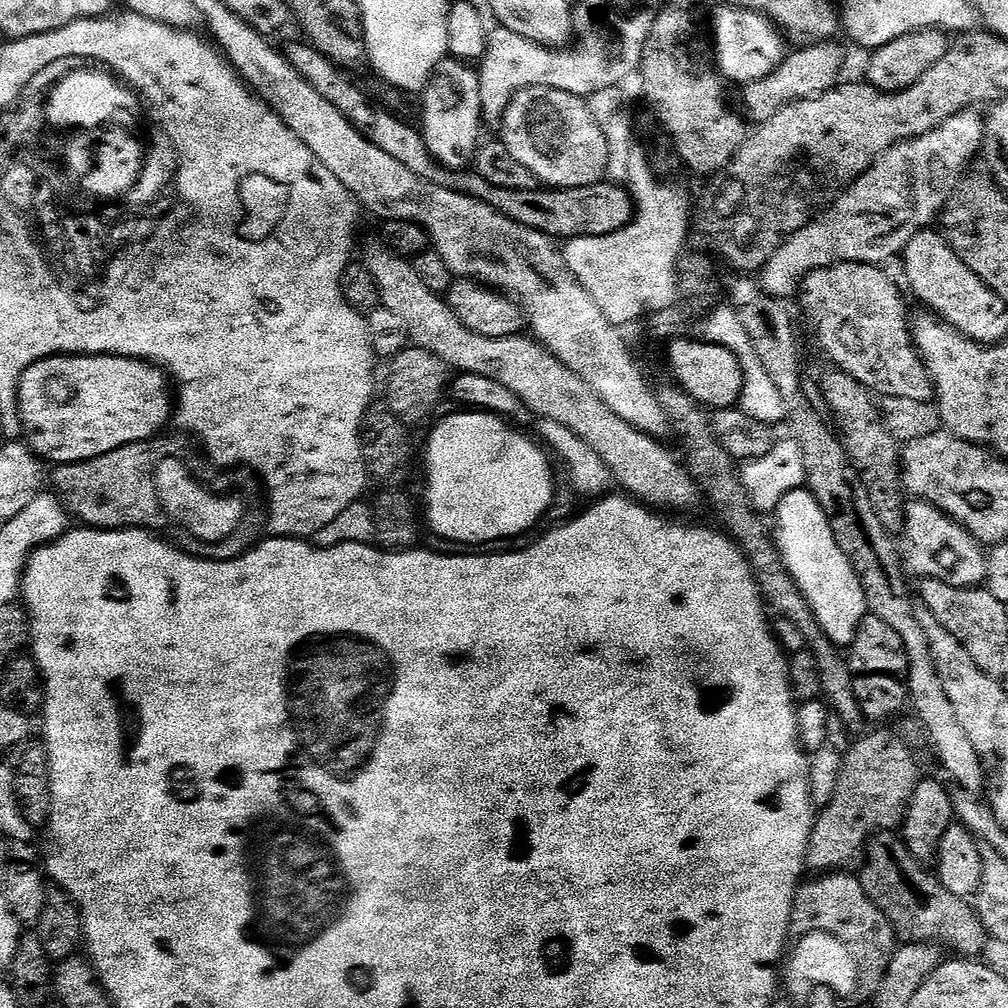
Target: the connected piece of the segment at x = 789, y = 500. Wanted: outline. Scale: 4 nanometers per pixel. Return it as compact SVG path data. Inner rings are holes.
M805 487L786 494L774 512L774 539L787 572L806 598L816 620L832 644L850 646L868 611L865 591L842 554L829 519L812 492Z

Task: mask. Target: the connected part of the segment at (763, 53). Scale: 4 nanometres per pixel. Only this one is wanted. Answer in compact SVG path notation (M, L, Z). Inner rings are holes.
M725 6L718 9L712 16L712 36L716 39L715 67L725 81L733 80L737 86L758 82L758 78L766 78L766 74L774 71L786 55L785 37L781 29L763 12L752 12L748 8Z

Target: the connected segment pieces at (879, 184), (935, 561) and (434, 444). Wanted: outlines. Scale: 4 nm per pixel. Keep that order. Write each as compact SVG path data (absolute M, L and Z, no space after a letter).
M969 110L967 112L959 112L954 118L950 118L946 122L942 122L942 126L938 126L934 130L930 130L930 134L922 134L918 138L913 140L901 140L900 143L895 144L894 147L885 154L881 156L871 168L868 169L864 175L857 178L854 183L847 185L843 189L844 192L836 200L836 205L825 214L824 217L819 220L819 218L813 218L808 221L806 226L802 226L802 230L798 230L793 234L789 240L778 251L776 251L768 260L768 265L762 269L762 287L769 296L775 296L777 300L787 301L788 296L795 297L800 289L800 281L812 272L816 268L828 268L832 264L874 264L877 266L887 265L887 260L892 260L903 253L904 247L910 242L910 238L914 238L914 234L925 231L929 227L928 224L932 219L939 217L944 211L944 206L947 204L954 189L959 185L960 181L965 179L966 173L964 172L968 168L968 163L971 162L975 156L979 157L981 155L982 149L984 147L984 120L982 116L979 116L979 111Z
M912 498L904 505L902 529L902 560L907 571L916 578L950 582L950 586L974 588L988 578L988 558L985 549L956 520L925 500Z
M479 410L461 413L452 414L438 423L426 446L426 516L430 532L435 537L469 546L483 546L490 541L514 539L533 531L554 498L547 453L499 416Z

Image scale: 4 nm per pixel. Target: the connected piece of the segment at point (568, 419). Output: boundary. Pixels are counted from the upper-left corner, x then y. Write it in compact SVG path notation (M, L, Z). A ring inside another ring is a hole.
M383 242L370 245L364 252L362 263L370 270L370 278L374 278L378 286L382 307L390 310L390 314L398 314L409 341L415 347L433 352L457 373L482 374L482 378L502 382L502 386L514 390L514 394L518 394L537 417L558 422L566 426L566 430L574 430L574 434L582 438L582 442L586 442L602 462L606 462L611 479L615 483L617 480L625 488L621 489L637 501L672 514L688 512L696 503L701 503L702 493L687 467L681 461L679 464L660 445L663 443L657 437L640 432L630 426L630 422L622 422L622 418L618 418L618 414L614 414L614 410L610 410L610 406L606 406L606 402L602 402L602 398L595 396L590 386L578 378L578 374L570 371L543 344L524 334L510 338L482 338L482 334L466 330L466 326L458 322L454 310L450 310L447 299L430 290L430 286L418 278L412 260L398 255Z

